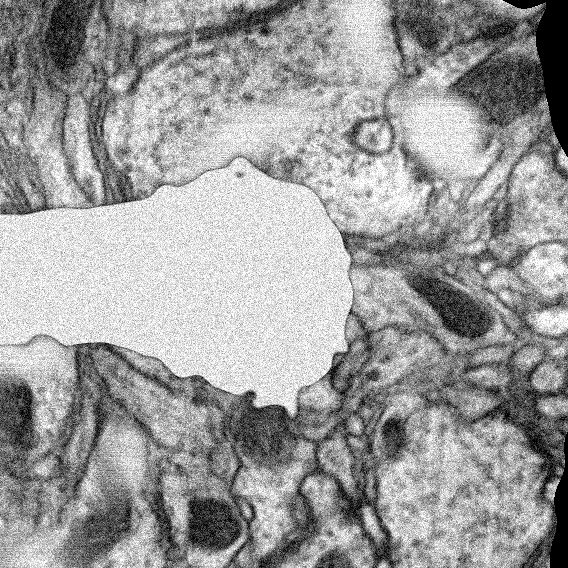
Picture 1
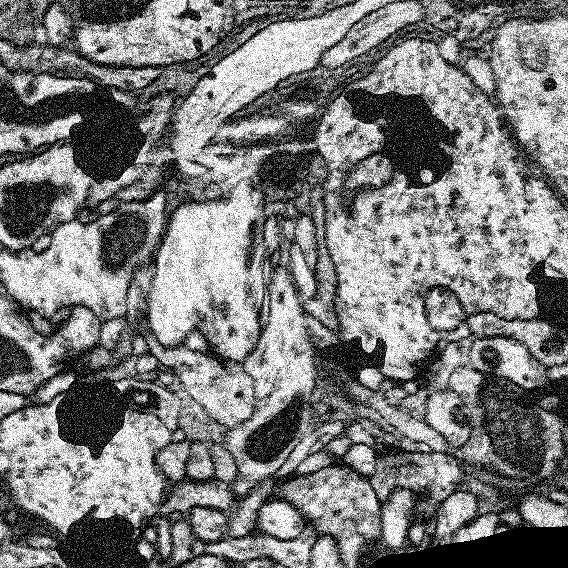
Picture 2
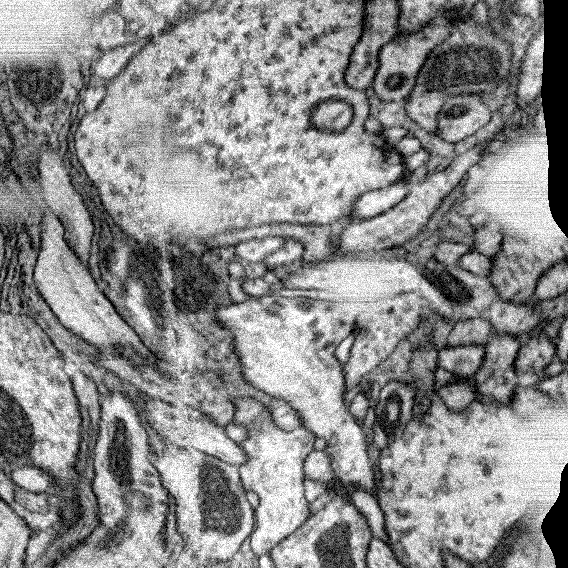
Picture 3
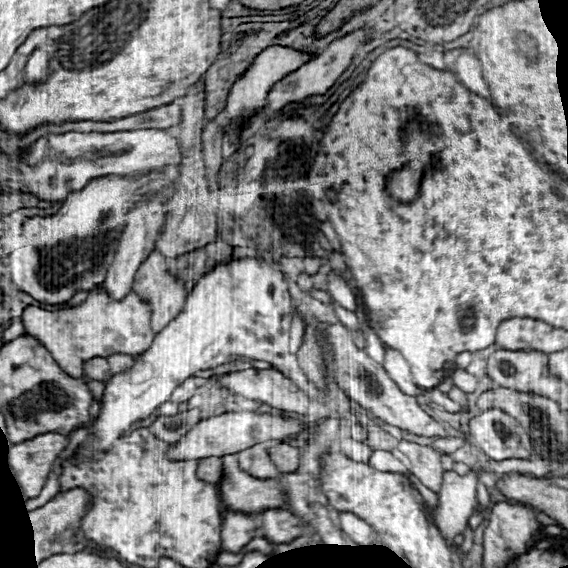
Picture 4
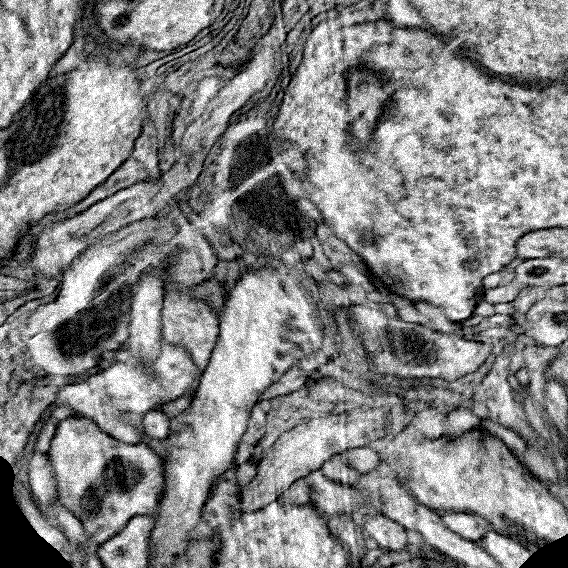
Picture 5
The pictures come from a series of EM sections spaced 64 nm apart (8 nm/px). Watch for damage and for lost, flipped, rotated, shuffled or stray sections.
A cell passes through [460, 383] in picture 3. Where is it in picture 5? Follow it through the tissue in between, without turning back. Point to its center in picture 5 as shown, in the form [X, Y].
[297, 496]

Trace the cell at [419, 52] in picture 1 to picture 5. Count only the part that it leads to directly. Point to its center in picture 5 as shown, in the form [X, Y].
[557, 244]

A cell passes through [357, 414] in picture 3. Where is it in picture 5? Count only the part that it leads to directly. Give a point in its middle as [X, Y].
[258, 420]

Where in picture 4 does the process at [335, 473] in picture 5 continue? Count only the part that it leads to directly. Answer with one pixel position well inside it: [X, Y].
[253, 461]

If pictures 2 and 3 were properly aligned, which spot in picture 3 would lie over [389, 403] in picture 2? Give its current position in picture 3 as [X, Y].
[429, 181]

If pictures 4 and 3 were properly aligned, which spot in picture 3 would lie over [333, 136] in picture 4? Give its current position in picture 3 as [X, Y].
[128, 224]

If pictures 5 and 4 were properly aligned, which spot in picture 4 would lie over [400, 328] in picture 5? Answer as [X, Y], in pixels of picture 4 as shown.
[363, 360]

